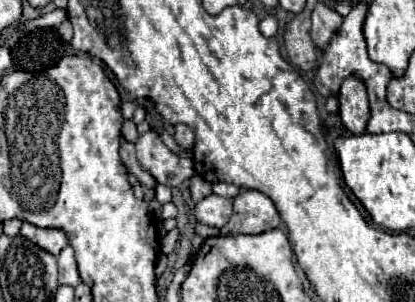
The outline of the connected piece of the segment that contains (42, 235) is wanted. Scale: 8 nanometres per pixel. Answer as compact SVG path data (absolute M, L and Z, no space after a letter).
M29 222L23 224L21 236L31 240L33 244L37 244L39 248L43 248L45 252L49 252L53 256L57 256L67 246L67 236L61 230L43 230L43 228L37 228Z

